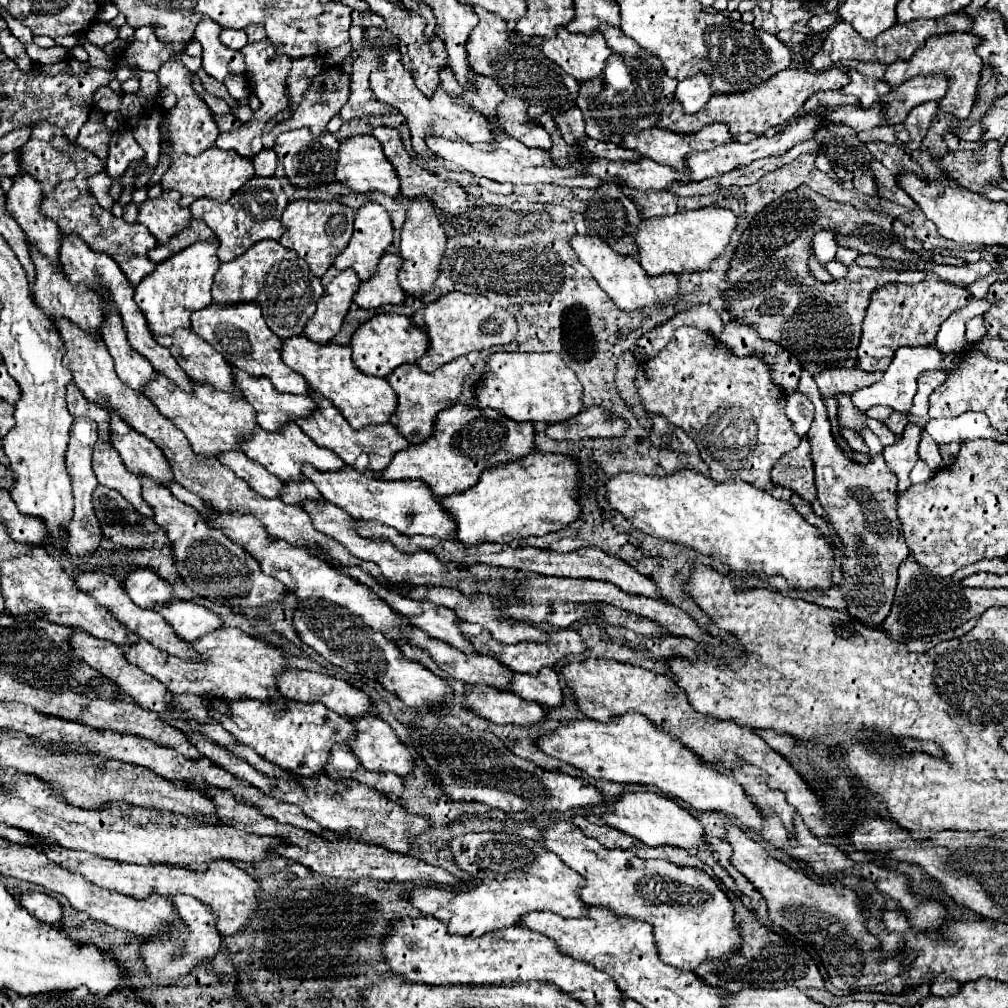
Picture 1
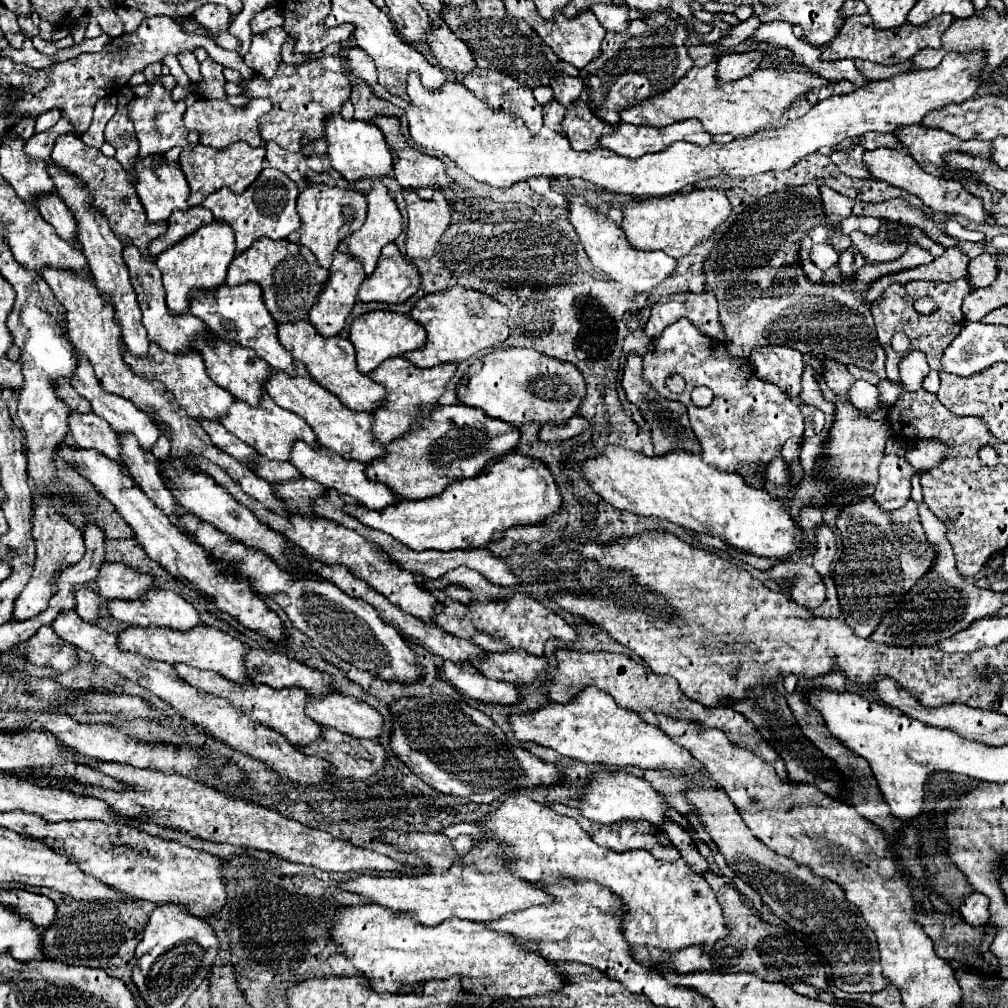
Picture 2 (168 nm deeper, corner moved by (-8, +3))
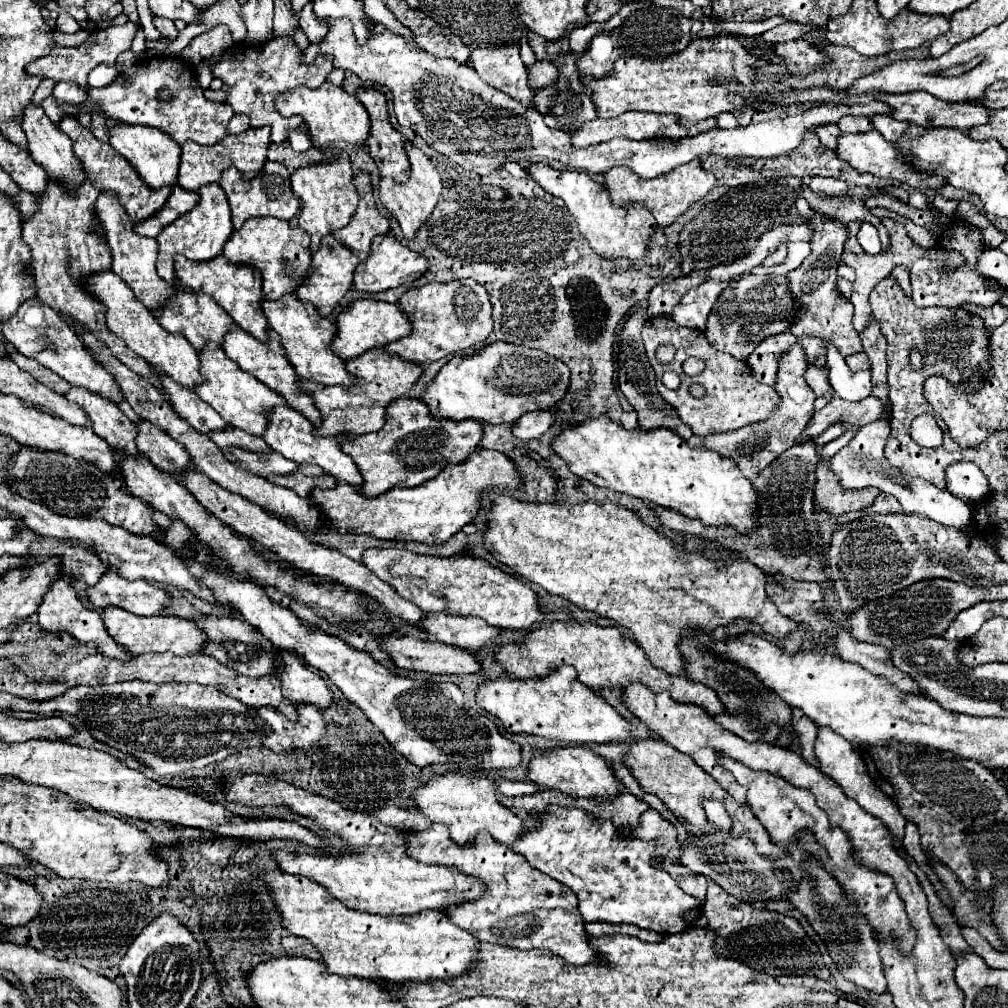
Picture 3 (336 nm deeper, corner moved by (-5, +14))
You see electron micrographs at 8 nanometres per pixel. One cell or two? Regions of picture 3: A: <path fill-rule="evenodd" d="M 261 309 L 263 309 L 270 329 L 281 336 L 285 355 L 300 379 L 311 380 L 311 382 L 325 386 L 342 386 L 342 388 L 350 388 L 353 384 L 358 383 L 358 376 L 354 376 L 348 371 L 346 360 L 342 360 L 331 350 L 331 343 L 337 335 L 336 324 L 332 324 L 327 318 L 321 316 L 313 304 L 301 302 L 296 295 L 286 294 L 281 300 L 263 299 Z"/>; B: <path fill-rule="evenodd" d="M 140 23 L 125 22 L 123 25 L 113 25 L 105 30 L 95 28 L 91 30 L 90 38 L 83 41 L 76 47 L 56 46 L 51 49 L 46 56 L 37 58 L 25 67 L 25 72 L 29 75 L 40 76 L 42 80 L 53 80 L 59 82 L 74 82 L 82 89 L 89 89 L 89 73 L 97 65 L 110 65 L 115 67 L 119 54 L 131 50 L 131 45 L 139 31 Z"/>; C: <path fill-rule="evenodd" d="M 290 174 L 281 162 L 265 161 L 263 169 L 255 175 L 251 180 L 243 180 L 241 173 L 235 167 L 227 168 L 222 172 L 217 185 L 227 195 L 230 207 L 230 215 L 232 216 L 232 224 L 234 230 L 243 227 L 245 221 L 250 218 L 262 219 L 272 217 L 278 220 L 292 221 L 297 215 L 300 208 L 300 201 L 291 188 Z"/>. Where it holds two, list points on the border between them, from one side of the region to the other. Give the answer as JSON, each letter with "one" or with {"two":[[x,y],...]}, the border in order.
{"A":"one","B":"one","C":"one"}

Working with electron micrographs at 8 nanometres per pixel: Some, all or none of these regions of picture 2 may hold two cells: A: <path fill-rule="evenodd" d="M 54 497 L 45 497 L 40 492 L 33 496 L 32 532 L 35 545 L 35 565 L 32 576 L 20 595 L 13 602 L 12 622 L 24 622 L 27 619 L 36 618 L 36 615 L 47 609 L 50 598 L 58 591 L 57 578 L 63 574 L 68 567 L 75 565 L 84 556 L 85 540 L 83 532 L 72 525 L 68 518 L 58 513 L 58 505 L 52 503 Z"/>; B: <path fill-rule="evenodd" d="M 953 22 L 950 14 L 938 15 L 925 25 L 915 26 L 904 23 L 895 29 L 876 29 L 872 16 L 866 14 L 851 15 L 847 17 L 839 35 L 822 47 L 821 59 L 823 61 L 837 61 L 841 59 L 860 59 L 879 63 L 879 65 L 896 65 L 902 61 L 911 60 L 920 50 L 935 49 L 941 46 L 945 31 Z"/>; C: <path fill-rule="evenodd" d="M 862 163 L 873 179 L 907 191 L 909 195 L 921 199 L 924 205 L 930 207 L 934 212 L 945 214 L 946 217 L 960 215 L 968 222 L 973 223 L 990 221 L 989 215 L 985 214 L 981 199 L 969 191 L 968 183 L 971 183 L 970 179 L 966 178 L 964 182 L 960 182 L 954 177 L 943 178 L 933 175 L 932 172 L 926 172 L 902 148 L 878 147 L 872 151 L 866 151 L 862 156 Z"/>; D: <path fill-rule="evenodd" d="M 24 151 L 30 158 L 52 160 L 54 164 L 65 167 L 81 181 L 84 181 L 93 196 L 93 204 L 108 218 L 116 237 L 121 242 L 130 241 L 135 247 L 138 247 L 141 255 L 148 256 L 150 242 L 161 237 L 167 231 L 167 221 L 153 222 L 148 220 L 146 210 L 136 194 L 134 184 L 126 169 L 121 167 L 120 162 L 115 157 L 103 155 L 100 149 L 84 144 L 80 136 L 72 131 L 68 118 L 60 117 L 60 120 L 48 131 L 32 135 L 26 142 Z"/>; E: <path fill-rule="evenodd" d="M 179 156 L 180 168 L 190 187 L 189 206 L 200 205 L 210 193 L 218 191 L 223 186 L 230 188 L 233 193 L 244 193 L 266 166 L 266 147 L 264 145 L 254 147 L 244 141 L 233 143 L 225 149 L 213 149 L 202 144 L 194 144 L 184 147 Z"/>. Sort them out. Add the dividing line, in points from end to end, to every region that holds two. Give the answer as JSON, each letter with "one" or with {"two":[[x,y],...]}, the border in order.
{"A":"one","B":"one","C":"one","D":{"two":[[71,131],[62,133],[55,139],[48,157],[49,159]]},"E":"one"}

